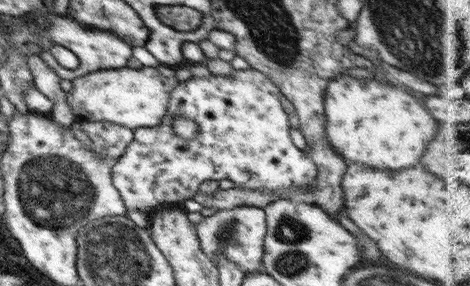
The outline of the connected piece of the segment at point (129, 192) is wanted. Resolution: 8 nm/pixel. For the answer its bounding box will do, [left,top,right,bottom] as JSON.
[111,68,317,215]

